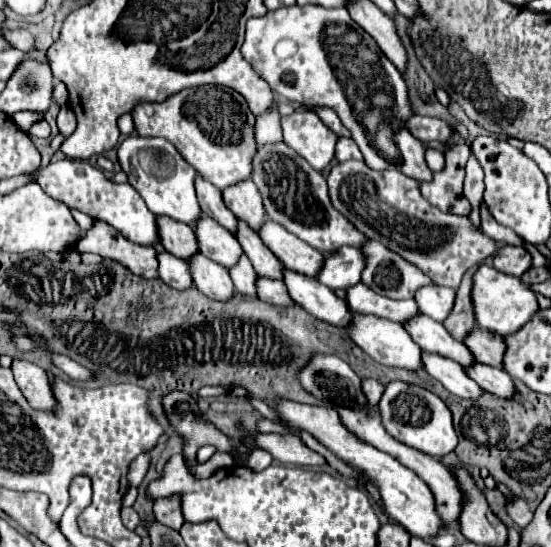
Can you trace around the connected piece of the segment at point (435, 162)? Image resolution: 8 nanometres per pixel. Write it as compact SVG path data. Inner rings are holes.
M427 148L425 160L427 160L427 164L429 164L429 168L431 168L433 172L437 172L437 170L443 168L443 152L439 152L439 150L435 150L435 148Z

